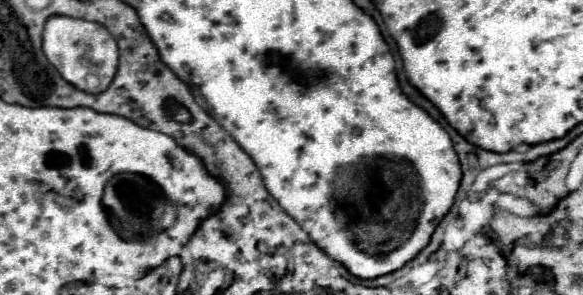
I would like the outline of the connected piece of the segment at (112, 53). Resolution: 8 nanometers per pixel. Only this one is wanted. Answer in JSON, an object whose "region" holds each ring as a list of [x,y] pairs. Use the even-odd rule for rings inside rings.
{"region":[[[50,17],[44,27],[44,55],[58,73],[74,87],[98,95],[102,93],[102,45],[106,45],[106,85],[112,83],[118,69],[118,45],[108,29],[94,21],[74,17]]]}

